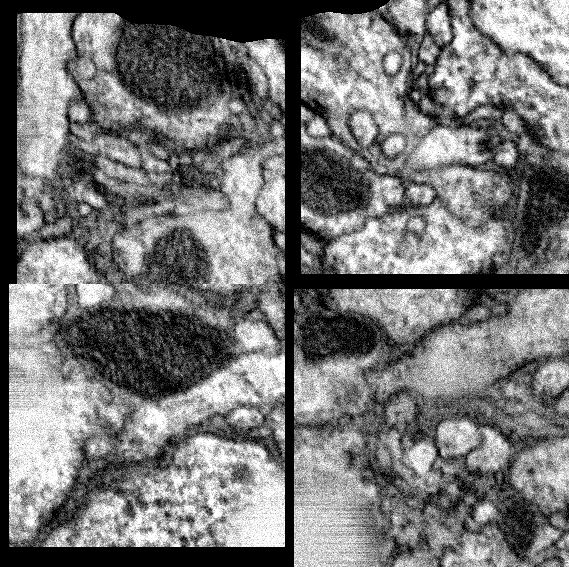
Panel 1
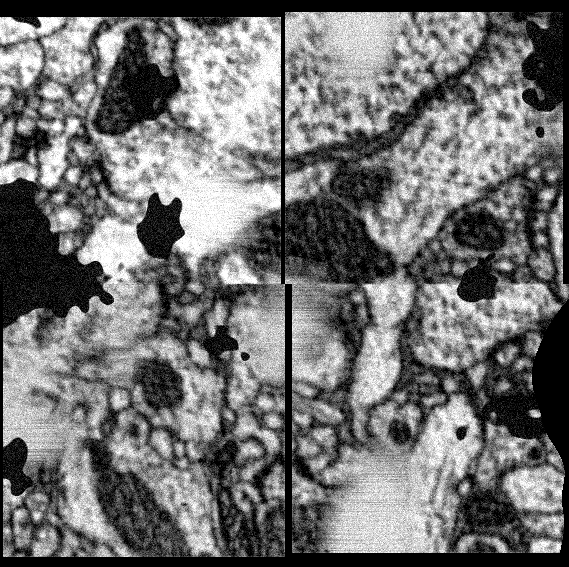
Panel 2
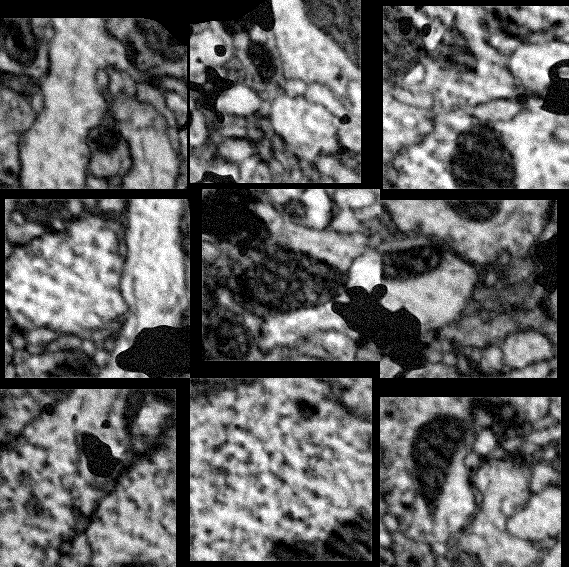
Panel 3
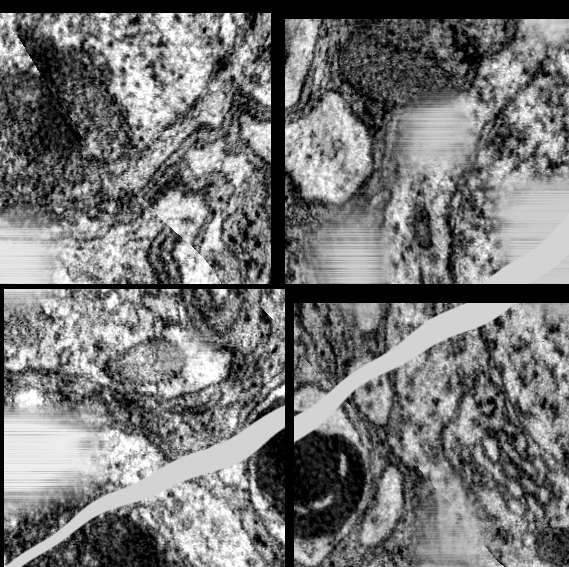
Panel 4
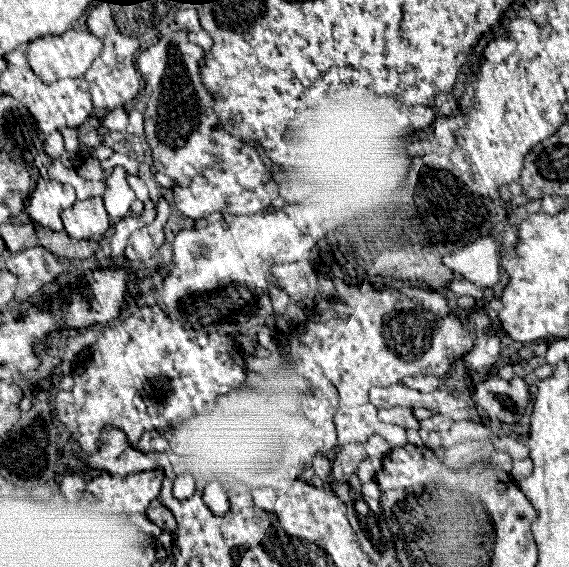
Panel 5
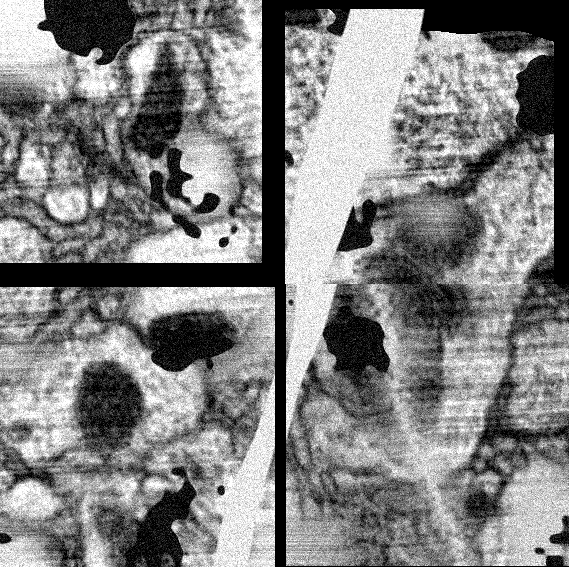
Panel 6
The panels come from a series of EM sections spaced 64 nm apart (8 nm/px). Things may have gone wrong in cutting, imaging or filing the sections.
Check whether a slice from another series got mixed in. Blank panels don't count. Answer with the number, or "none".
4

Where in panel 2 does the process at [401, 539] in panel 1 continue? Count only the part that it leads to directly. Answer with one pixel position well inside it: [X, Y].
[52, 91]

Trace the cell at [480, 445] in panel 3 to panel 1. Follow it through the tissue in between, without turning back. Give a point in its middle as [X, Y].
[419, 457]

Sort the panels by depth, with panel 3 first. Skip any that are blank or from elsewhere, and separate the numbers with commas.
3, 6, 2, 5, 1

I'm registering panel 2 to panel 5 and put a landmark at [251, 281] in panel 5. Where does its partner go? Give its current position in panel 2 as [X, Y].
[181, 252]

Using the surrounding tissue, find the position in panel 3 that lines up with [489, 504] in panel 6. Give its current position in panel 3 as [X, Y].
[99, 145]

